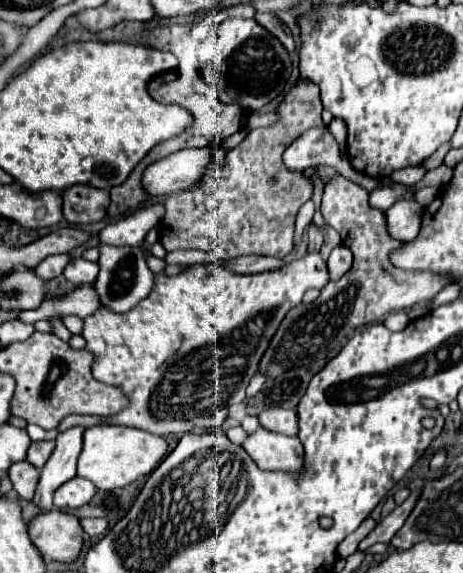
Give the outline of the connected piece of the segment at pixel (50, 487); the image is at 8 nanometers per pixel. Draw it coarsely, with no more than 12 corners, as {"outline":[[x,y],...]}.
{"outline":[[78,426],[56,438],[32,498],[52,510],[56,488],[76,476],[82,448]]}

